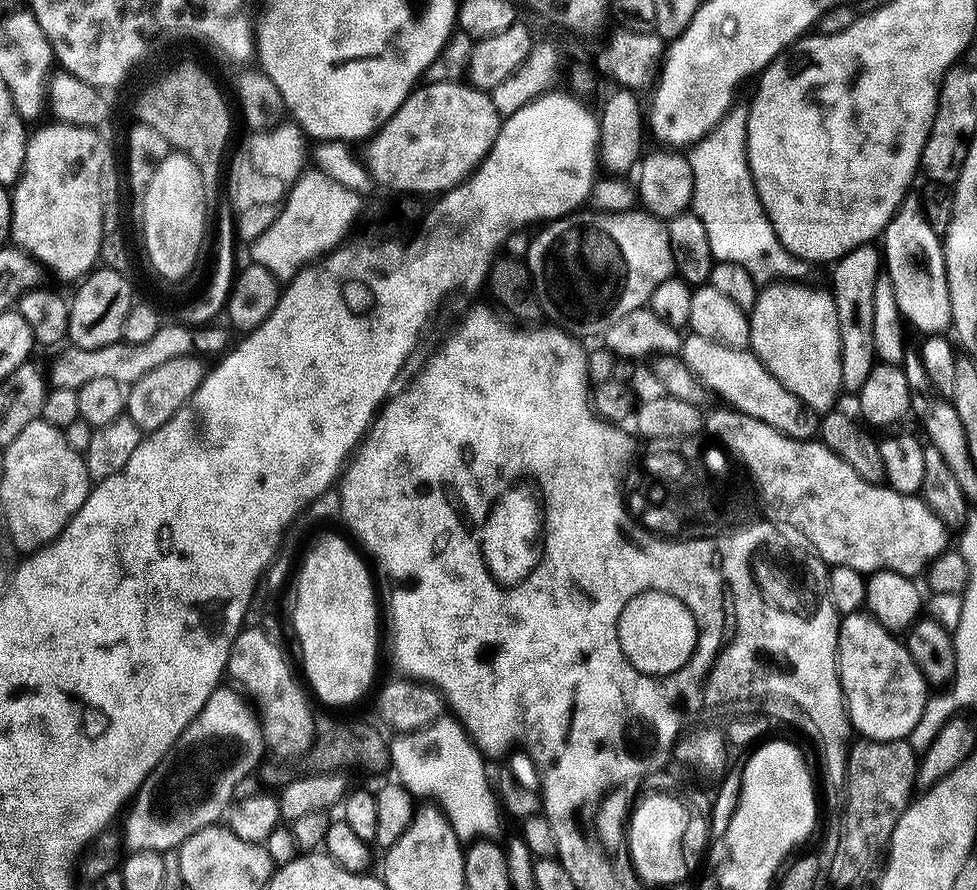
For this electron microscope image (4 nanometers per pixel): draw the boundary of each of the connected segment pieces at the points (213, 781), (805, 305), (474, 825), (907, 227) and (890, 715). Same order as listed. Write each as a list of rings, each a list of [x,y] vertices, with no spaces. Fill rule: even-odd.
[[[221,686],[213,690],[206,706],[196,715],[194,722],[186,726],[186,730],[176,739],[176,745],[161,760],[160,765],[146,777],[144,784],[131,801],[127,809],[128,817],[127,812],[123,817],[124,836],[122,832],[122,844],[128,852],[154,850],[165,853],[179,849],[184,840],[198,830],[213,827],[219,821],[216,819],[219,816],[221,819],[233,803],[234,786],[238,786],[242,778],[251,776],[257,771],[265,755],[263,752],[266,752],[266,745],[258,735],[257,717],[248,716],[247,710],[240,705],[241,697],[231,687],[228,687],[229,689],[227,687]]]
[[[773,282],[767,286],[761,287],[756,294],[756,301],[752,307],[748,321],[750,322],[750,348],[755,352],[756,357],[760,359],[766,366],[766,370],[770,370],[770,374],[774,374],[774,378],[778,378],[778,382],[782,382],[782,386],[786,386],[786,390],[790,390],[790,394],[794,394],[806,407],[812,409],[817,414],[831,412],[837,407],[836,399],[842,396],[842,366],[840,365],[840,323],[838,322],[838,314],[836,307],[832,301],[831,291],[824,290],[818,292],[814,288],[806,288],[800,282]]]
[[[441,718],[435,720],[433,724],[428,724],[424,728],[419,728],[416,732],[405,732],[397,735],[390,744],[390,764],[398,775],[399,783],[403,784],[409,792],[419,794],[421,792],[424,798],[433,798],[438,806],[443,809],[444,815],[452,823],[452,828],[456,831],[461,841],[468,842],[477,835],[476,832],[485,824],[492,828],[496,824],[496,818],[502,814],[498,807],[498,798],[494,793],[494,788],[488,785],[488,772],[484,769],[485,757],[479,748],[472,742],[471,736],[464,731],[463,724],[459,719]]]
[[[909,194],[898,206],[882,233],[882,264],[894,286],[898,310],[909,325],[923,334],[944,334],[952,323],[950,290],[946,278],[946,262],[942,238],[930,230],[926,222],[924,201],[919,195]]]
[[[863,611],[853,612],[840,620],[840,637],[836,643],[836,663],[840,669],[840,685],[844,691],[844,702],[848,719],[861,737],[869,740],[903,740],[923,721],[930,703],[930,685],[920,672],[919,666],[907,650],[905,641],[897,638],[888,629],[873,620]]]

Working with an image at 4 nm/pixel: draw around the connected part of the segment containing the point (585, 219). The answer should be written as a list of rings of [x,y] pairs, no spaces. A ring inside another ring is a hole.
[[[647,210],[584,211],[545,223],[526,255],[530,288],[541,313],[552,308],[555,323],[576,338],[599,337],[630,310],[645,307],[650,294],[674,272],[665,221]]]

